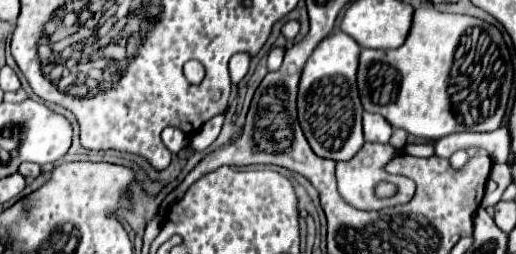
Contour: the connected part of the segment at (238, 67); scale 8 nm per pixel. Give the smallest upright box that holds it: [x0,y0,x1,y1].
[230,54,250,84]

